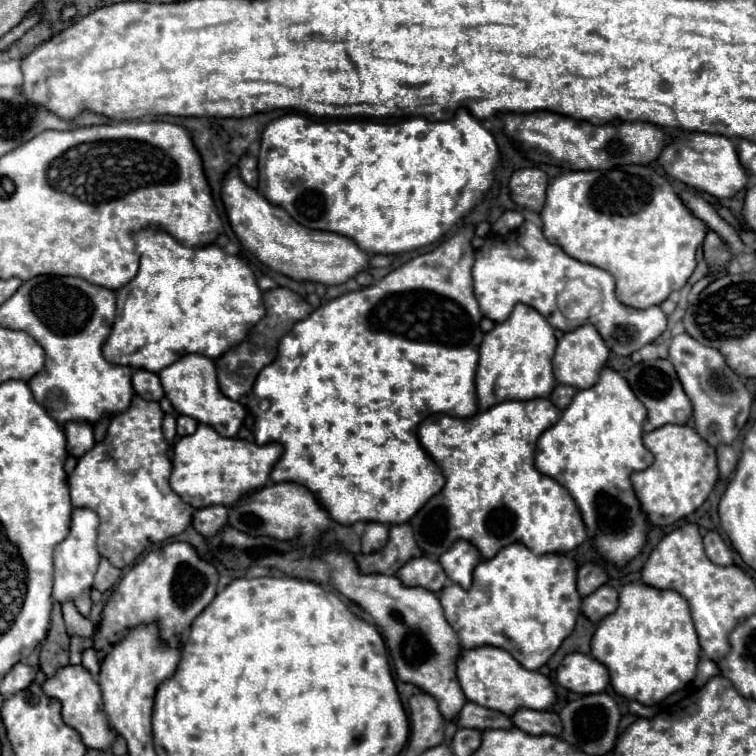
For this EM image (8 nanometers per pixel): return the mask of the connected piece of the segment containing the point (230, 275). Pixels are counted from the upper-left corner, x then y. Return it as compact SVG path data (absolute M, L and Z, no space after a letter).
M156 229L140 231L136 235L136 243L140 253L140 269L138 275L116 293L116 321L104 345L104 357L108 363L158 373L188 353L200 353L214 359L244 341L248 329L264 317L266 309L262 305L262 291L256 285L256 275L240 257L226 255L218 245L196 249L184 247L172 235Z

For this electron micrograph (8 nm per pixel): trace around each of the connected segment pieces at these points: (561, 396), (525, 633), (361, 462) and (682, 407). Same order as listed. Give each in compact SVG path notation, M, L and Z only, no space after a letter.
M556 385L556 389L554 389L552 395L550 395L550 401L552 401L560 411L564 411L564 409L570 405L570 401L572 401L572 393L576 393L574 387L570 387L570 385Z
M522 543L504 547L494 559L478 563L470 589L452 583L440 593L444 615L452 629L456 629L464 649L494 645L506 649L526 669L540 669L556 653L562 641L572 633L576 617L580 615L580 595L576 593L576 563L564 555L534 557Z
M460 227L460 231L444 241L440 247L436 247L430 253L418 255L416 259L404 263L402 267L388 273L380 283L364 287L360 291L346 293L338 299L332 299L330 303L318 307L308 319L298 321L282 339L278 345L278 357L274 363L266 365L252 391L246 395L246 409L254 417L254 437L256 443L280 443L284 447L284 455L272 469L272 481L274 483L298 483L308 487L320 505L330 513L330 517L340 525L352 525L354 521L378 521L384 525L400 525L406 523L410 517L416 515L424 507L424 503L434 497L444 487L444 475L440 467L434 463L434 459L424 451L418 439L418 425L434 413L446 413L450 417L472 417L478 411L476 403L476 387L474 387L474 373L478 363L478 349L484 339L484 333L480 329L482 313L478 309L478 301L472 293L472 245L470 239L474 237L472 227Z
M654 359L654 361L642 361L632 365L626 371L626 381L630 383L634 395L642 401L642 405L648 411L646 423L644 423L644 431L654 431L666 423L676 423L676 425L684 425L690 421L692 417L692 403L688 399L688 395L684 393L680 379L674 371L674 365L668 359Z

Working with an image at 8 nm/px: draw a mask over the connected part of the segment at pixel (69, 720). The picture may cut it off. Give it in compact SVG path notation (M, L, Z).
M68 665L68 667L56 671L56 675L52 679L46 679L46 683L42 685L42 691L46 693L46 697L60 701L60 705L62 705L60 713L62 713L64 723L70 725L72 729L76 729L80 733L82 741L90 749L110 749L112 747L114 733L110 731L106 713L102 711L100 687L82 665Z

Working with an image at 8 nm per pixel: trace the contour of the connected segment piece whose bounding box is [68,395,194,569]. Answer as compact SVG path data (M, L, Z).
M136 395L128 411L110 421L106 439L78 459L68 479L72 507L98 513L98 551L120 569L132 565L150 545L180 535L192 521L194 509L180 501L168 483L172 463L162 433L162 417L156 401L144 401Z

